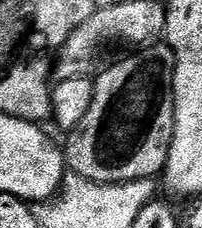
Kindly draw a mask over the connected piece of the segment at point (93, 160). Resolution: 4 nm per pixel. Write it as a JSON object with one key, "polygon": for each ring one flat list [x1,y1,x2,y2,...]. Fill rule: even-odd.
{"polygon":[[153,43,133,53,136,54,118,62,109,73,101,72,95,78,90,111,67,134,68,146,62,149,71,172,103,185,159,178,168,164,176,126,172,51,167,44]]}

